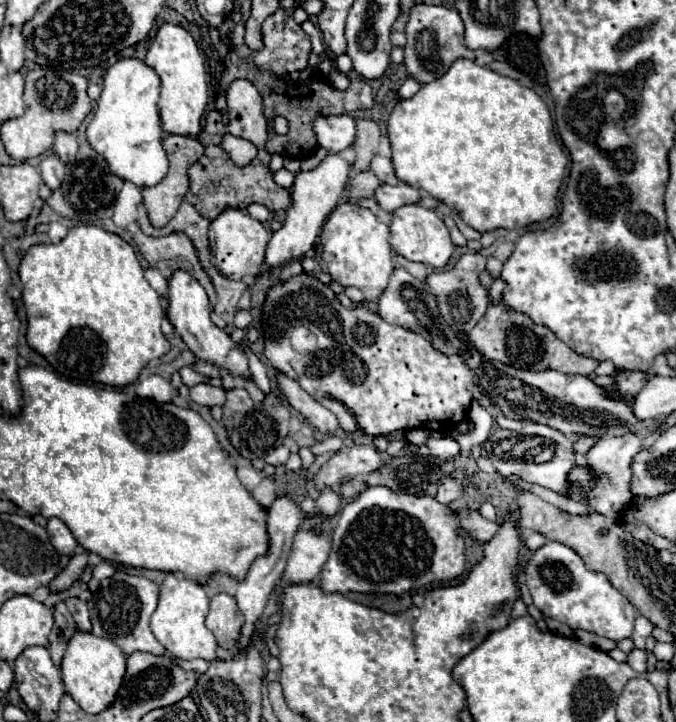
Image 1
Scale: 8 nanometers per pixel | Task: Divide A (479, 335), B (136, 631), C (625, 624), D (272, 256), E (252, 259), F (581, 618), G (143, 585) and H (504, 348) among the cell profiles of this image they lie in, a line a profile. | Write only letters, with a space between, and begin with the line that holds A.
A H
B G
C F
D
E

